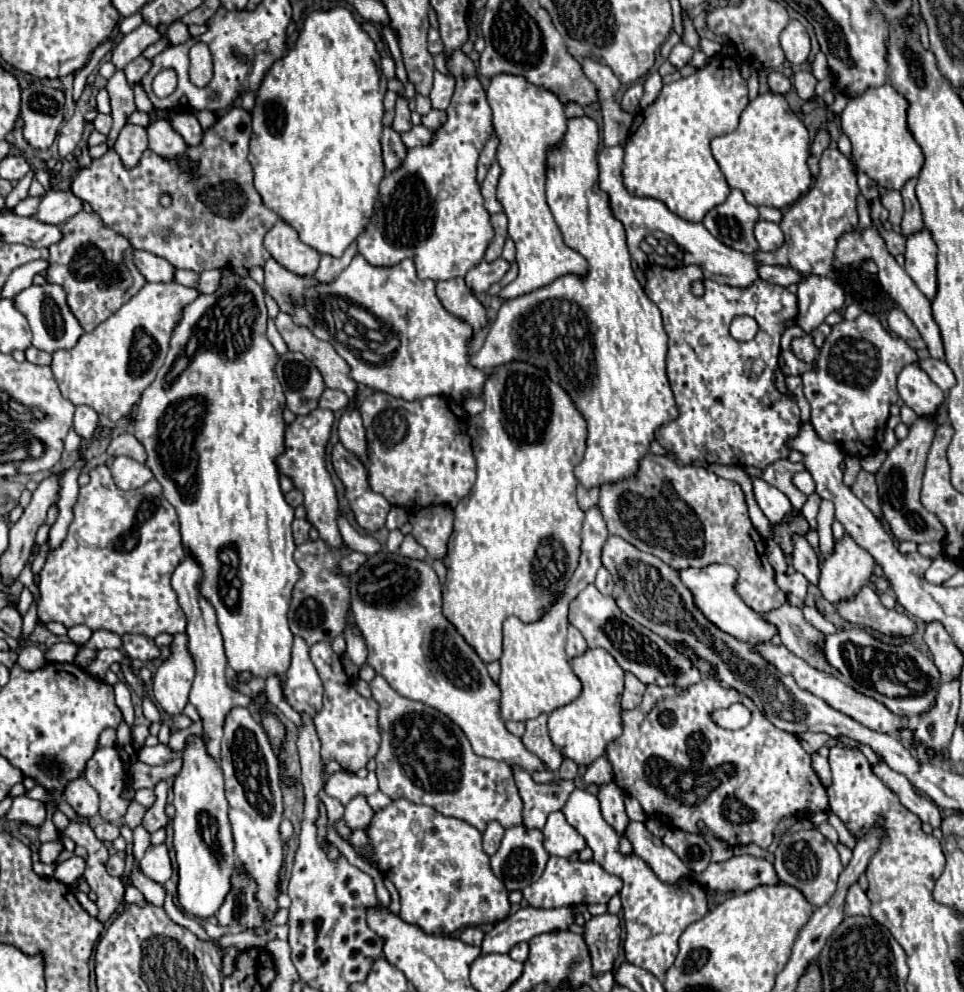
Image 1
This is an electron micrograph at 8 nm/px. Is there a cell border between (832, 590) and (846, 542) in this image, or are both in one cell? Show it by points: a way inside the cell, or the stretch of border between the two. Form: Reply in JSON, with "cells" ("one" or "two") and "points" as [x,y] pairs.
{"cells":"one","points":[[836,585],[852,556]]}

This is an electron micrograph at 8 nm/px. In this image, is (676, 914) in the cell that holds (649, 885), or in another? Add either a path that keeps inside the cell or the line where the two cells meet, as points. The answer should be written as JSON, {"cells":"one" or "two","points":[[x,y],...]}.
{"cells":"one","points":[[657,889],[671,906]]}

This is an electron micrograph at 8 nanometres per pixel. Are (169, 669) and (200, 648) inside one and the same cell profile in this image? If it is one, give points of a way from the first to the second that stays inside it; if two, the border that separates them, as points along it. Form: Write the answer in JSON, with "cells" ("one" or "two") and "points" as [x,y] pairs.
{"cells":"two","points":[[186,632],[188,637],[188,648],[191,652],[191,655],[193,656],[193,661],[196,669],[195,678],[188,696],[188,702]]}

